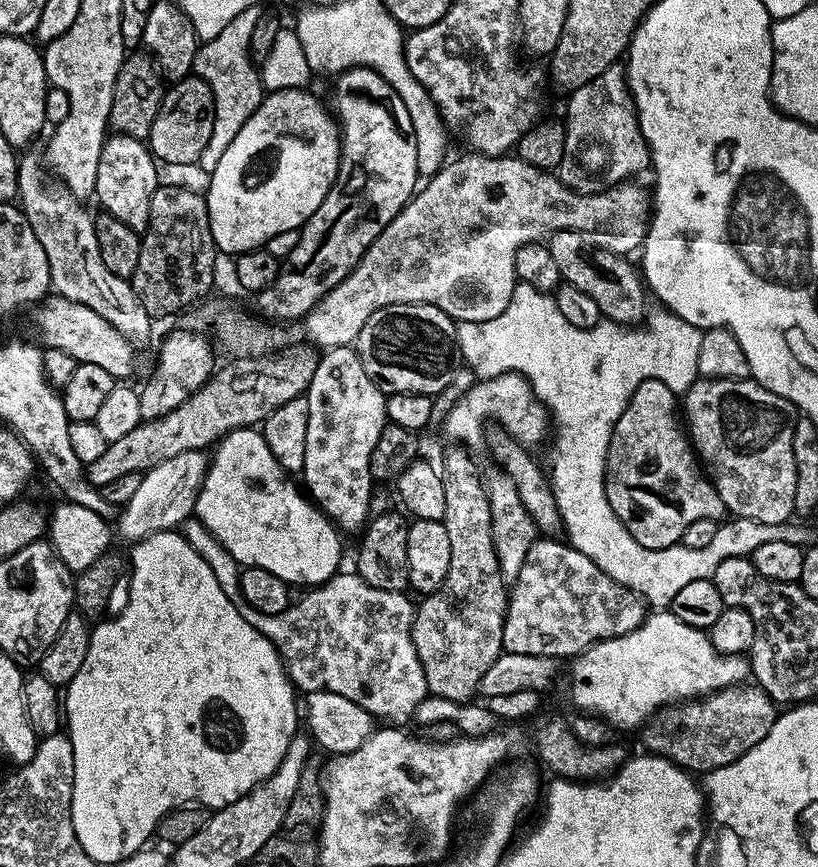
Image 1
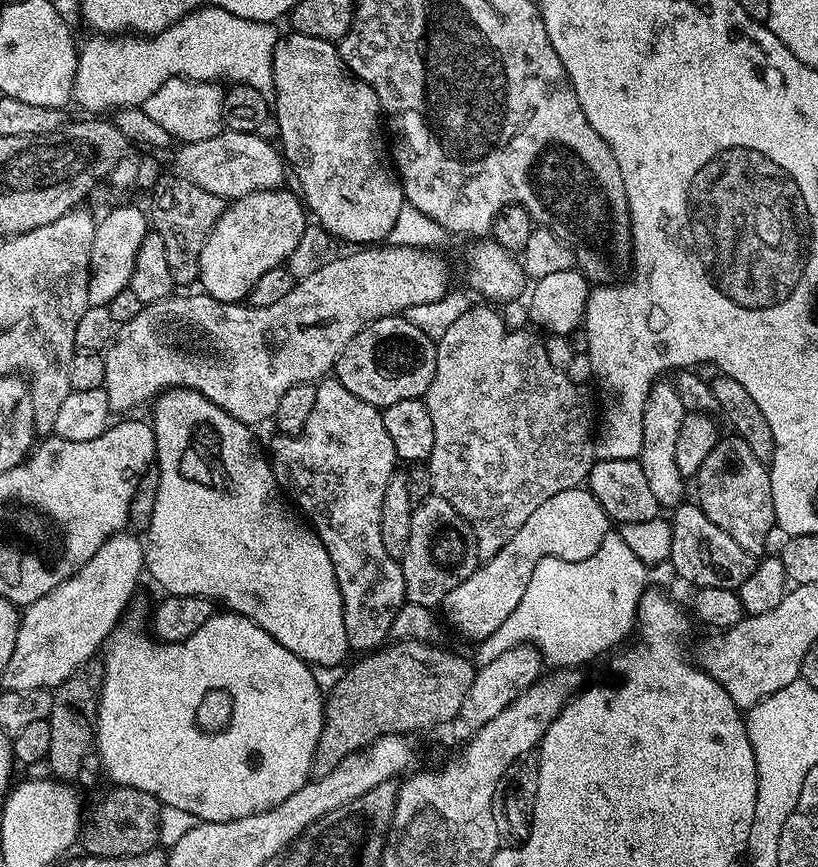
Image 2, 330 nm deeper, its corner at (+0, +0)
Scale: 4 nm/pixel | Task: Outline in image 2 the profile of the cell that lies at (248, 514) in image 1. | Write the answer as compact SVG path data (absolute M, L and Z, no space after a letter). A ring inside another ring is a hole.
M189 388L161 392L151 408L160 481L154 518L150 518L143 541L147 575L152 575L167 595L204 596L217 605L224 604L220 606L229 612L250 618L309 666L343 665L350 649L342 594L334 578L330 554L326 554L326 546L278 491L269 457L260 453L252 437L253 429Z

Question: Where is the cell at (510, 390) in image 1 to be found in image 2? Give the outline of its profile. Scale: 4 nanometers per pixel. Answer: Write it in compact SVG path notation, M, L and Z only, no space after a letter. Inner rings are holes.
M480 302L477 308L465 307L458 319L446 330L446 334L442 334L442 338L436 341L434 378L422 397L430 410L430 418L434 421L434 450L426 462L432 479L432 491L450 502L450 506L454 506L454 510L458 510L458 514L470 526L481 561L494 558L494 554L498 554L498 550L502 550L502 546L506 546L506 542L514 538L515 532L526 523L526 518L530 518L530 514L534 514L534 510L538 510L538 506L542 506L546 498L559 494L561 490L581 487L587 481L588 472L596 460L592 400L584 393L585 389L574 383L567 371L556 368L550 362L541 337L531 336L528 332L508 332L503 318L492 308L495 307L484 302Z

